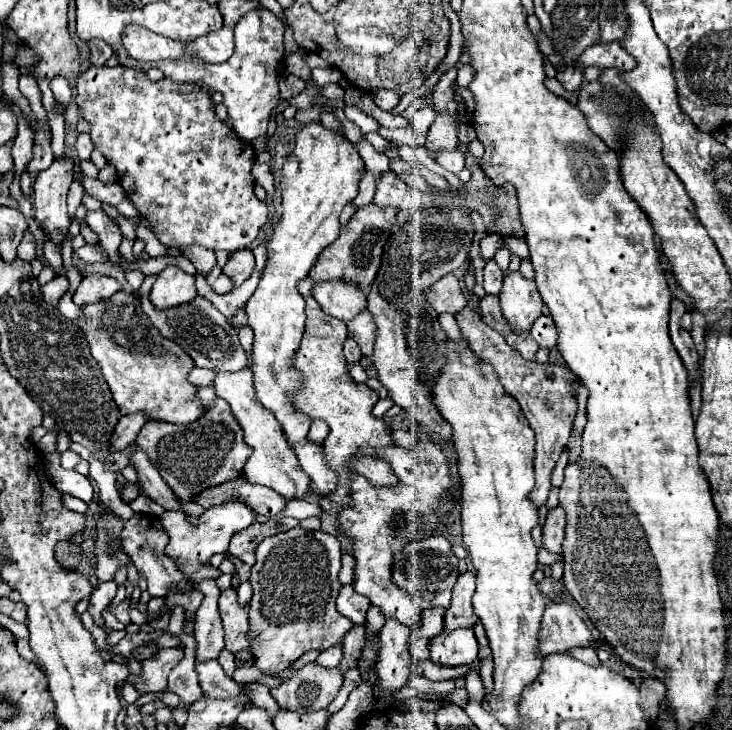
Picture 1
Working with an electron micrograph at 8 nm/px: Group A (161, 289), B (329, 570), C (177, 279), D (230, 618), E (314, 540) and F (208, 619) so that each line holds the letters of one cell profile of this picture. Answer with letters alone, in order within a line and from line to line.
A C
B E
D
F

